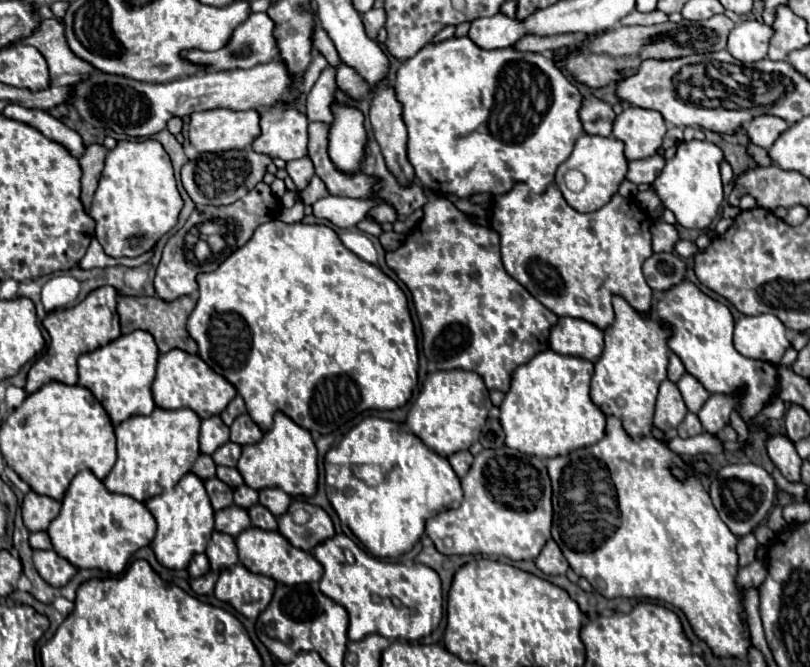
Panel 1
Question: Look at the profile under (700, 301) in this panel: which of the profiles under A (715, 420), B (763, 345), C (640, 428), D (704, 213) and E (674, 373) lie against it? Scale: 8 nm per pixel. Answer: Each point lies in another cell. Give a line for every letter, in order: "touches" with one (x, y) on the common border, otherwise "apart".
A: touches (721, 393)
B: touches (747, 356)
C: touches (668, 323)
D: apart
E: touches (680, 359)

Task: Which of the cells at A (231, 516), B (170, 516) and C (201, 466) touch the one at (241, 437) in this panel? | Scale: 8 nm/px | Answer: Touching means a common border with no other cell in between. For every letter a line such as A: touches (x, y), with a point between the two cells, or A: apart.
A: apart
B: apart
C: apart

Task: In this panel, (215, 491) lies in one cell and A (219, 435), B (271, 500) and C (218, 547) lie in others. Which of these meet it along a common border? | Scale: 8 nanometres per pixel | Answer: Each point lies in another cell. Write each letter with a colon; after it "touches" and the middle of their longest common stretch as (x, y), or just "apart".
A: apart
B: apart
C: apart

